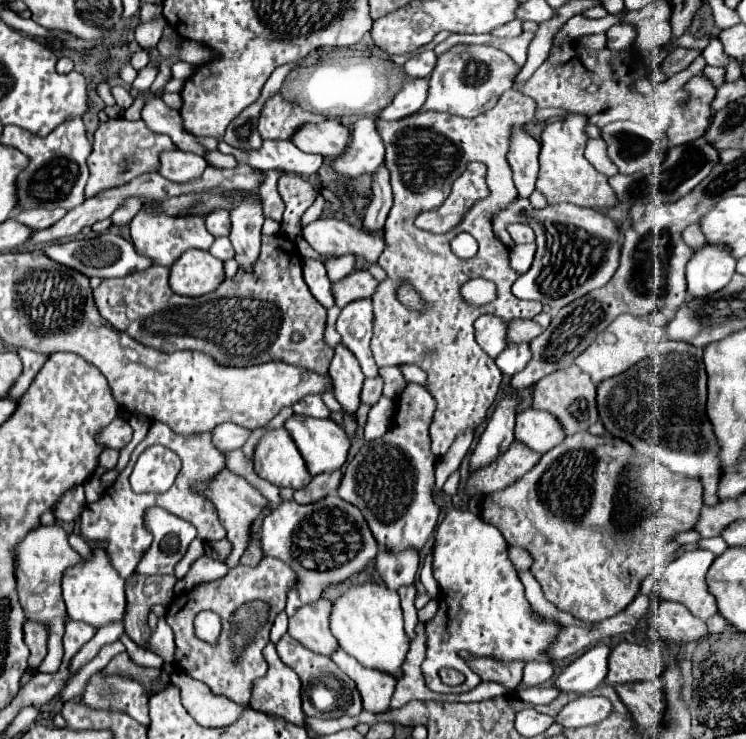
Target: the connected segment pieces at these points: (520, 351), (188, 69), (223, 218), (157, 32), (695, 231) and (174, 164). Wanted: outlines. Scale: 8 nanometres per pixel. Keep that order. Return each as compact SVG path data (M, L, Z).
M514 344L500 352L500 356L496 358L496 366L502 370L504 376L514 376L516 372L526 368L528 360L530 360L528 344Z
M178 60L178 62L174 62L174 64L170 66L170 70L172 70L172 78L186 80L186 76L190 76L190 74L192 74L194 66L192 66L192 64L188 64L188 62L182 62L182 60Z
M212 212L206 216L206 228L214 236L228 236L230 234L230 218L228 212Z
M154 18L150 22L142 22L136 26L136 42L148 50L154 48L158 44L158 40L162 38L162 32L166 28L166 20L164 18Z
M698 222L686 226L684 232L682 232L682 238L684 238L684 242L686 242L690 248L700 248L700 246L706 242L704 232L702 232L702 228L700 228Z
M174 150L174 152L162 152L160 156L160 174L172 182L188 182L206 170L206 160L198 154Z

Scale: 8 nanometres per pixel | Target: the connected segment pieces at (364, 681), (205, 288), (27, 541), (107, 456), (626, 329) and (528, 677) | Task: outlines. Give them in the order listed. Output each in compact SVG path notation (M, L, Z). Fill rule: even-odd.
M340 646L330 654L330 658L336 662L336 666L340 670L344 670L358 686L362 700L364 700L364 708L368 712L386 712L390 698L394 694L394 686L396 686L396 678L390 678L388 672L378 672L372 668L364 668L362 664L358 664L358 660L354 660L352 656L348 656Z
M188 250L170 268L170 286L182 296L202 296L224 282L224 264L210 252Z
M60 524L38 526L20 544L16 544L14 554L16 554L16 584L18 584L18 596L20 596L24 616L26 620L42 622L48 628L48 654L38 666L38 672L54 674L58 672L62 664L62 656L64 656L62 636L64 636L64 626L66 626L64 624L66 610L64 610L60 582L66 568L80 564L82 556L68 544L66 530Z
M102 450L98 456L98 466L104 470L112 470L118 462L118 450Z
M622 314L622 316L616 318L616 336L618 336L618 340L614 344L608 344L604 340L594 342L576 358L576 366L582 368L584 372L588 372L594 384L598 384L598 382L602 382L606 378L612 378L616 374L622 374L630 366L634 366L638 360L650 356L654 352L656 344L660 342L660 338L664 336L664 330L650 324L648 320L630 316L630 314Z
M548 660L528 662L524 666L522 684L526 684L526 686L538 686L542 682L548 682L552 676L554 676L554 670L552 670L552 664Z

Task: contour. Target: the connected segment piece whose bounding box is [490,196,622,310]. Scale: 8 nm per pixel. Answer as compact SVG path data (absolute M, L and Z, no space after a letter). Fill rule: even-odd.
M518 196L514 204L508 204L506 208L502 208L502 212L494 212L494 216L490 216L490 222L494 234L502 242L506 226L514 222L530 224L536 234L538 250L534 256L534 264L512 286L512 292L518 298L538 300L552 310L560 310L572 300L604 286L618 268L622 246L618 224L596 210L580 208L574 204L546 204L542 210L536 210L532 208L528 198Z

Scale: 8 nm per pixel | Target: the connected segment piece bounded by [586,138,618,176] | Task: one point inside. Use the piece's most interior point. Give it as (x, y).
(596, 150)

